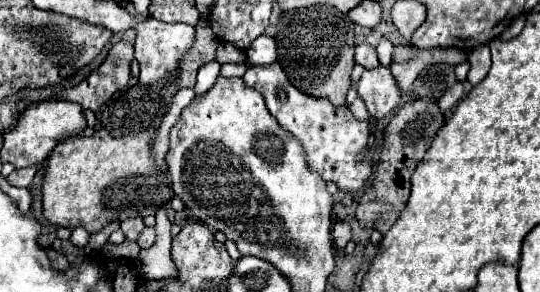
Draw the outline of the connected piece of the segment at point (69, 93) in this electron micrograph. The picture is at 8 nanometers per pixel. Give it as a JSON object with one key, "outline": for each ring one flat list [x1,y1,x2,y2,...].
{"outline":[[120,40,110,48,106,60,96,70,92,70,86,80,82,80,70,90,56,92,56,98,78,102,82,108,96,112,116,92,126,90,132,60,134,60,134,46,126,40]]}

